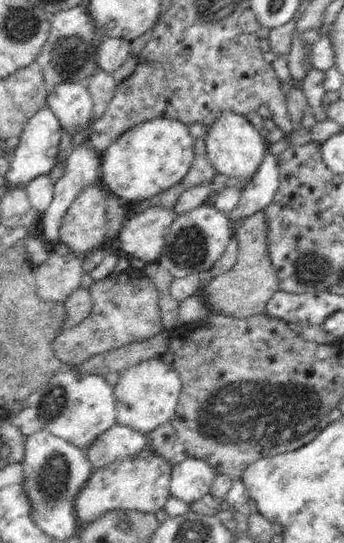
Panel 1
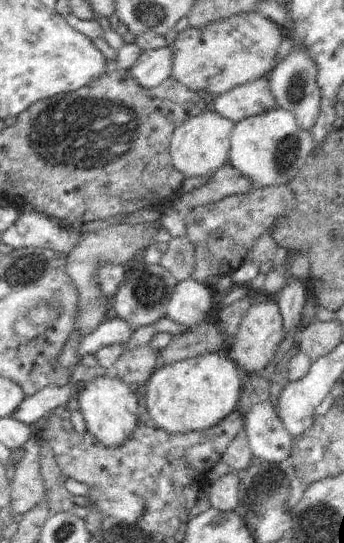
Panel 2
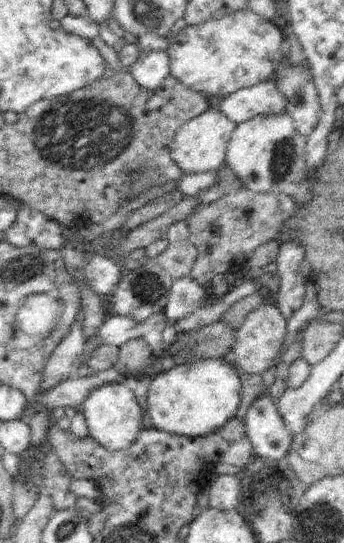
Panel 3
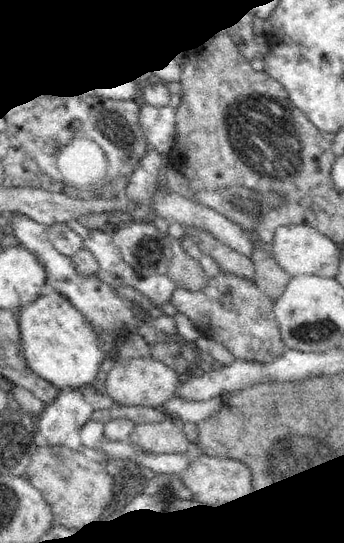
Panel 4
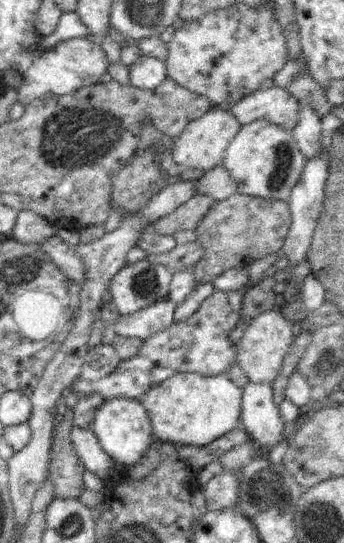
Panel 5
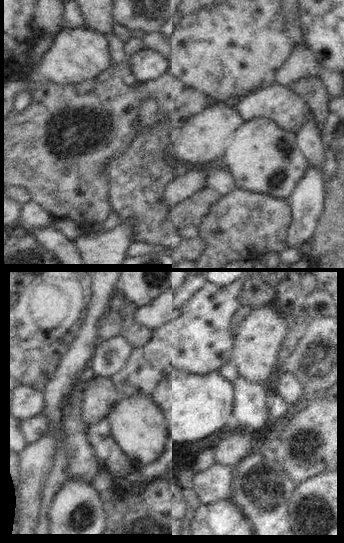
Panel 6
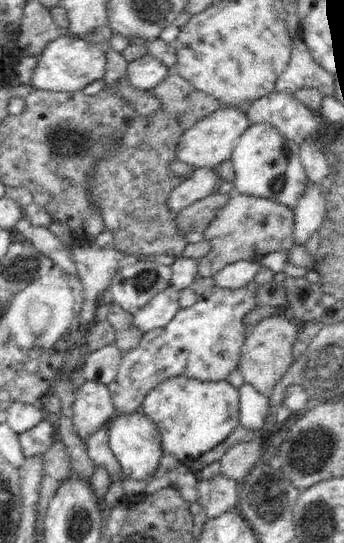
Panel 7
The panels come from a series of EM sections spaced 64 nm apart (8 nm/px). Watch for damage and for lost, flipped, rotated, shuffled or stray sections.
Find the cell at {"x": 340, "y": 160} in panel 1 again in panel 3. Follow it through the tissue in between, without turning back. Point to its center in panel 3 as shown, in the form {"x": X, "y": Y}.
{"x": 9, "y": 403}

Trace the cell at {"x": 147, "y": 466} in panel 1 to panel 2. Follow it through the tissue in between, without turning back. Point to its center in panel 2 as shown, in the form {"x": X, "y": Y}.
{"x": 212, "y": 60}

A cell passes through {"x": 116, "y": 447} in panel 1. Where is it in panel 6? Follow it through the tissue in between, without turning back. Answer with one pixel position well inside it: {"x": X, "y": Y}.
{"x": 280, "y": 104}

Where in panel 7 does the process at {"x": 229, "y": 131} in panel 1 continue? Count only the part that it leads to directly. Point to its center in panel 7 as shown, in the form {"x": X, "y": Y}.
{"x": 135, "y": 441}

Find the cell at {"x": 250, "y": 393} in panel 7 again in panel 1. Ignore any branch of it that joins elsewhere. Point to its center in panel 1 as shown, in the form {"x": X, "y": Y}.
{"x": 72, "y": 105}

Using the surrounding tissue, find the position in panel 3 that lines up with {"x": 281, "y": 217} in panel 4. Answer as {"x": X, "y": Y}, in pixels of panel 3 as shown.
{"x": 163, "y": 150}

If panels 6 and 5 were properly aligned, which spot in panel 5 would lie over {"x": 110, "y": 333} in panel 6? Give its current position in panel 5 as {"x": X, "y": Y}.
{"x": 100, "y": 342}

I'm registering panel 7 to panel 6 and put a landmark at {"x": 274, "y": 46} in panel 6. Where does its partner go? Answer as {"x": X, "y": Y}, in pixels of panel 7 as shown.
{"x": 273, "y": 50}

